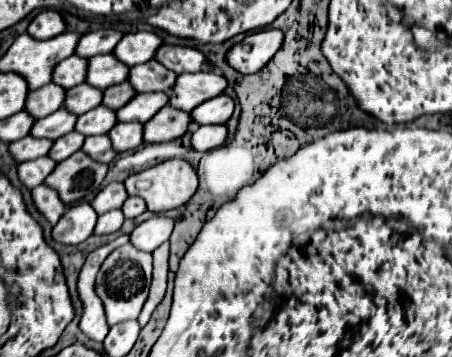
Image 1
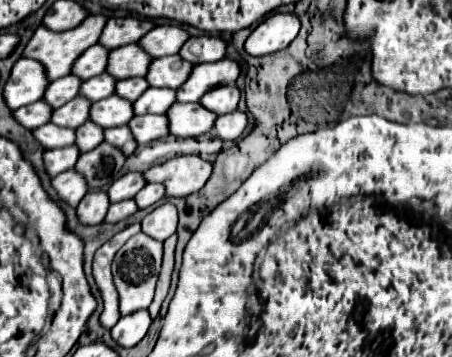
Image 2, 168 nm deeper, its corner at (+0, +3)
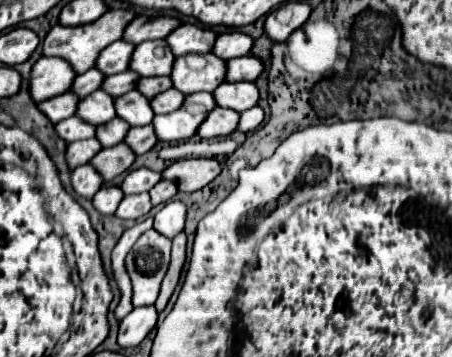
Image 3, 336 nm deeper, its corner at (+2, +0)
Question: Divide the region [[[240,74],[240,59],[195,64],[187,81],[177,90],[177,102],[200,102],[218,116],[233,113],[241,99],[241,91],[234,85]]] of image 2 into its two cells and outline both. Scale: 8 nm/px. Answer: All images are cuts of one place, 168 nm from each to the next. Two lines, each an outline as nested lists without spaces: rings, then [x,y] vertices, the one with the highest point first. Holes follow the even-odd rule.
[[[222,58],[220,61],[195,64],[184,85],[177,90],[177,102],[197,103],[211,89],[232,85],[240,77],[240,59]]]
[[[234,84],[221,85],[206,92],[200,98],[200,103],[208,110],[213,111],[216,115],[227,115],[236,111],[241,99],[240,89]]]

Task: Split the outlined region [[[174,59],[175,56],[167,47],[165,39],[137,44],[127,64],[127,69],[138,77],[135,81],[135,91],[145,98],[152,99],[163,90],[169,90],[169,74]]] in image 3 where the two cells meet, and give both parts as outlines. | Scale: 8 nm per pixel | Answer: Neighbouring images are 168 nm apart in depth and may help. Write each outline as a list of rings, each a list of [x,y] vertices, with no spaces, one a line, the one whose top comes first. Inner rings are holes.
[[[165,39],[144,41],[131,52],[127,69],[138,78],[169,76],[174,59]]]
[[[169,76],[139,77],[135,81],[135,91],[148,99],[154,98],[163,90],[169,90],[169,88],[171,88]]]

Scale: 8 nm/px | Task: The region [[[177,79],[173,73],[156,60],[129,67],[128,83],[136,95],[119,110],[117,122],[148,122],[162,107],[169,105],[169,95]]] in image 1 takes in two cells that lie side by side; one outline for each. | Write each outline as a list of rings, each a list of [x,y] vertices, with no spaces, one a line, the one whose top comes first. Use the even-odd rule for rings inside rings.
[[[156,60],[129,67],[128,83],[138,94],[164,92],[170,93],[177,79],[173,73]]]
[[[164,92],[141,93],[119,110],[115,110],[117,122],[148,122],[162,107],[169,105],[169,95]]]

